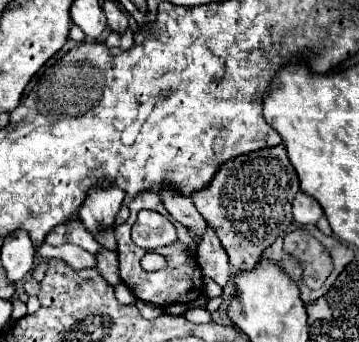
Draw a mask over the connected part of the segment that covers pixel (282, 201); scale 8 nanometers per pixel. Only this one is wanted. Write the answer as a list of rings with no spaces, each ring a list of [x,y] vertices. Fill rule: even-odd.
[[[277,145],[225,161],[211,179],[209,189],[201,189],[191,199],[203,219],[217,231],[231,265],[237,271],[249,271],[257,265],[261,253],[283,231],[287,231],[289,223],[293,221],[291,201],[295,199],[297,191],[297,173],[285,153],[285,147]]]

